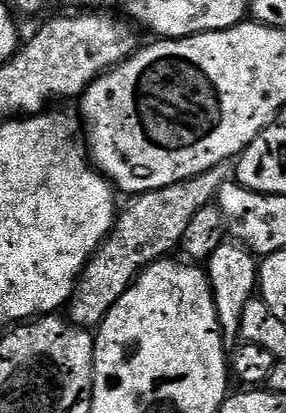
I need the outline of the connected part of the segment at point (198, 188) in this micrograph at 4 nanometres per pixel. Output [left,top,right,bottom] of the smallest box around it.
[68,162,231,328]

